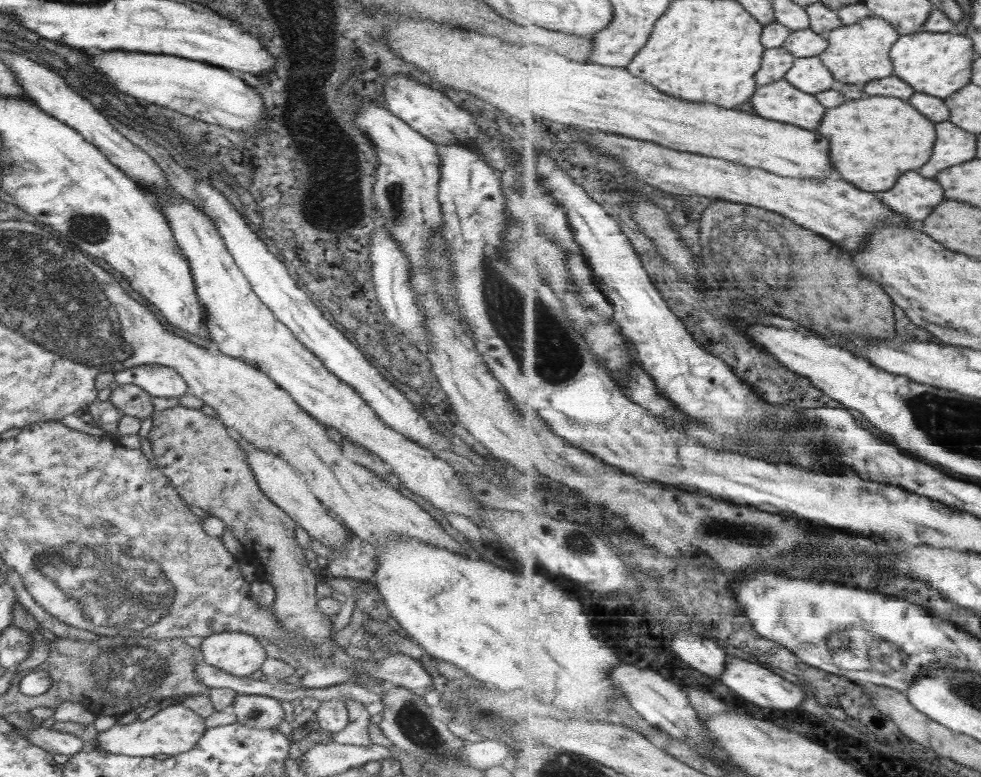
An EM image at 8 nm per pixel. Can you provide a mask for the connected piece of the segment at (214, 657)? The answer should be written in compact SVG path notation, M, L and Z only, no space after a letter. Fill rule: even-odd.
M241 632L214 633L202 640L199 654L206 663L239 677L250 677L267 659L260 639Z

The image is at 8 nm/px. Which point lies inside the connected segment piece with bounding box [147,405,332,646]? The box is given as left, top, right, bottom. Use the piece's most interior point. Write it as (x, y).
(204, 460)

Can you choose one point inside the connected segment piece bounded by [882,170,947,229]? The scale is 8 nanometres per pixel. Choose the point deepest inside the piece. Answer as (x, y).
(917, 196)

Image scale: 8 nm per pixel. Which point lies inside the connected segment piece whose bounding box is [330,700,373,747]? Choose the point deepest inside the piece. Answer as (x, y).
(356, 733)

